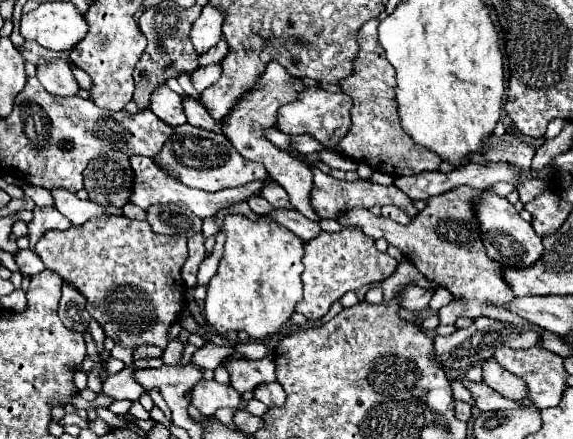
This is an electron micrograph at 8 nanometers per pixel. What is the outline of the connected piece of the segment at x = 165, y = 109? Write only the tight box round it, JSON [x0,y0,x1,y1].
[149,87,185,127]

